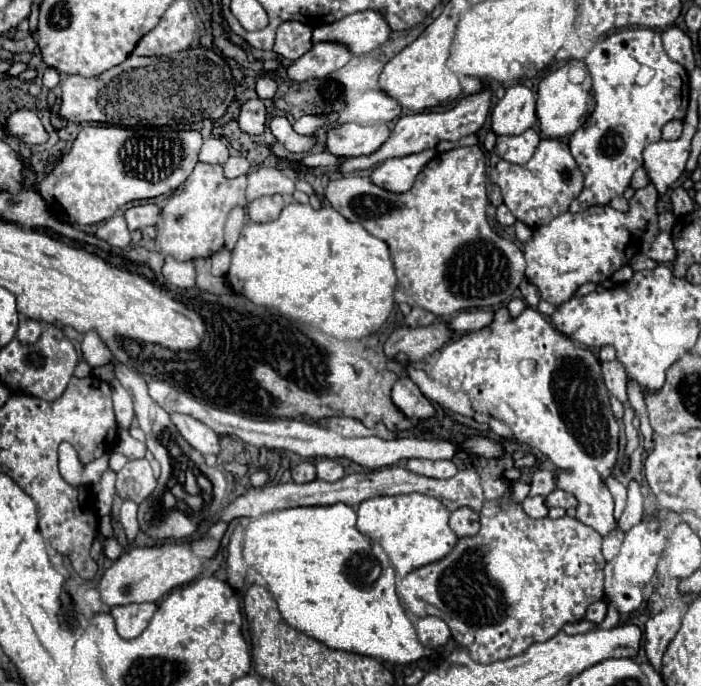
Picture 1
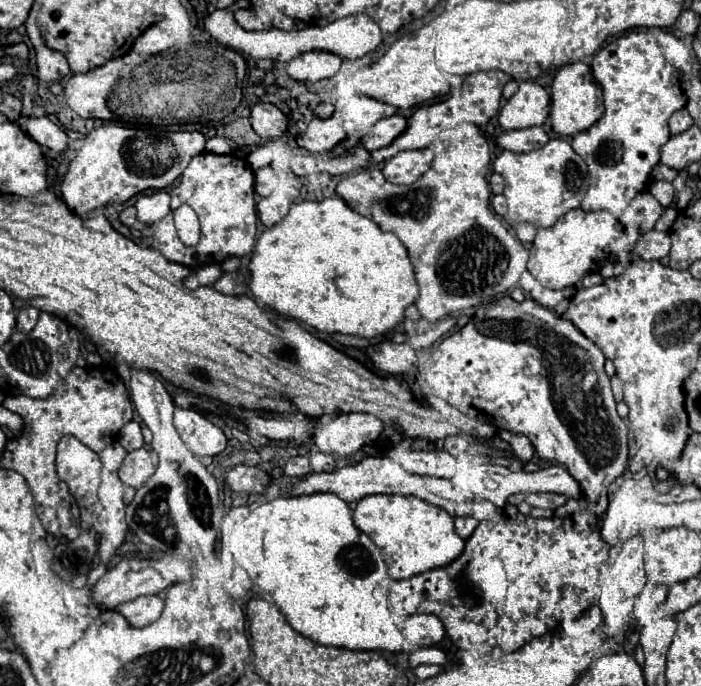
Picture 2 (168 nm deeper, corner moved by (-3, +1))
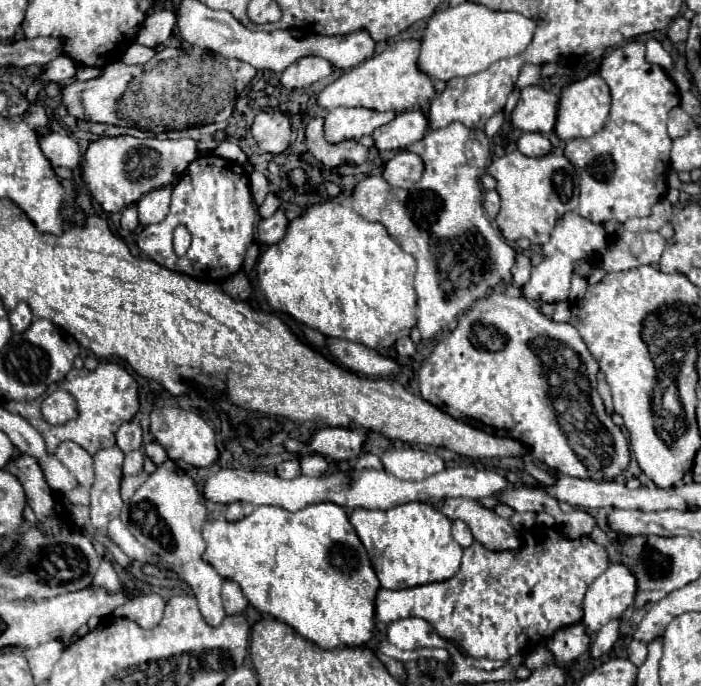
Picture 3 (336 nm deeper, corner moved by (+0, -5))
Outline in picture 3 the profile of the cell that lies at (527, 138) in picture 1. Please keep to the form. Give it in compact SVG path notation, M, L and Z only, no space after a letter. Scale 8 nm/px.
M523 133L515 145L527 157L543 157L551 151L551 143L545 133Z

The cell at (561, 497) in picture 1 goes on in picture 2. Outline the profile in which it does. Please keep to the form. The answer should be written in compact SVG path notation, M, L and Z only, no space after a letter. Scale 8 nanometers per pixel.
M528 493L526 503L530 507L542 507L542 509L556 509L566 503L564 495L558 493Z

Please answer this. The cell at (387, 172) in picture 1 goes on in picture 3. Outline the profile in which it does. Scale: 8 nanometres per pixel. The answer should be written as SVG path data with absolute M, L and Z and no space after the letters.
M399 151L395 157L385 161L383 179L397 189L413 187L423 175L423 161L411 151Z

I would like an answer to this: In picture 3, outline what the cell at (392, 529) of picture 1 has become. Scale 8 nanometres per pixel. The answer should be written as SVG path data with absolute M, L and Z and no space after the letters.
M409 501L385 511L355 507L349 523L369 551L377 579L385 589L445 581L459 571L463 549L451 537L451 521L429 503Z

